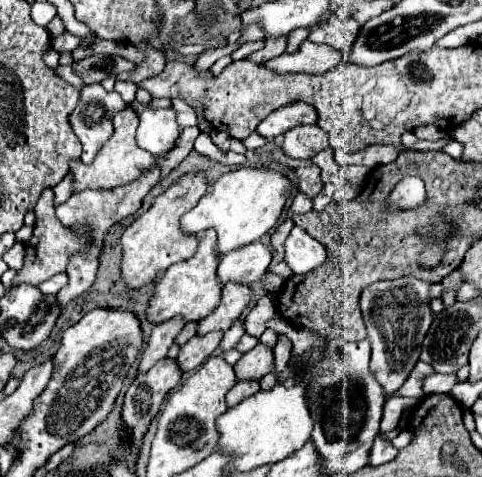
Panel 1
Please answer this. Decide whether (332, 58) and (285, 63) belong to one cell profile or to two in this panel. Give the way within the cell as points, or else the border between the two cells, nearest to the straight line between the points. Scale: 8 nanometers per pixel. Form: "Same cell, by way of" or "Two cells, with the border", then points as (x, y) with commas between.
Same cell, by way of (308, 55)

